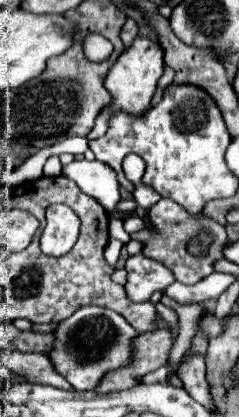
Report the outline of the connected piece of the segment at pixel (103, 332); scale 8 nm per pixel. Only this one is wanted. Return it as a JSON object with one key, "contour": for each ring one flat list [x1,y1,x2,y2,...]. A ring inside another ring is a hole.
{"contour":[[86,306,54,328,56,346,48,358,76,390,92,390,102,372,110,372,110,368,118,368,118,364,126,364,126,360,130,360,130,336,136,334,138,332,126,324,120,314,100,306]]}

